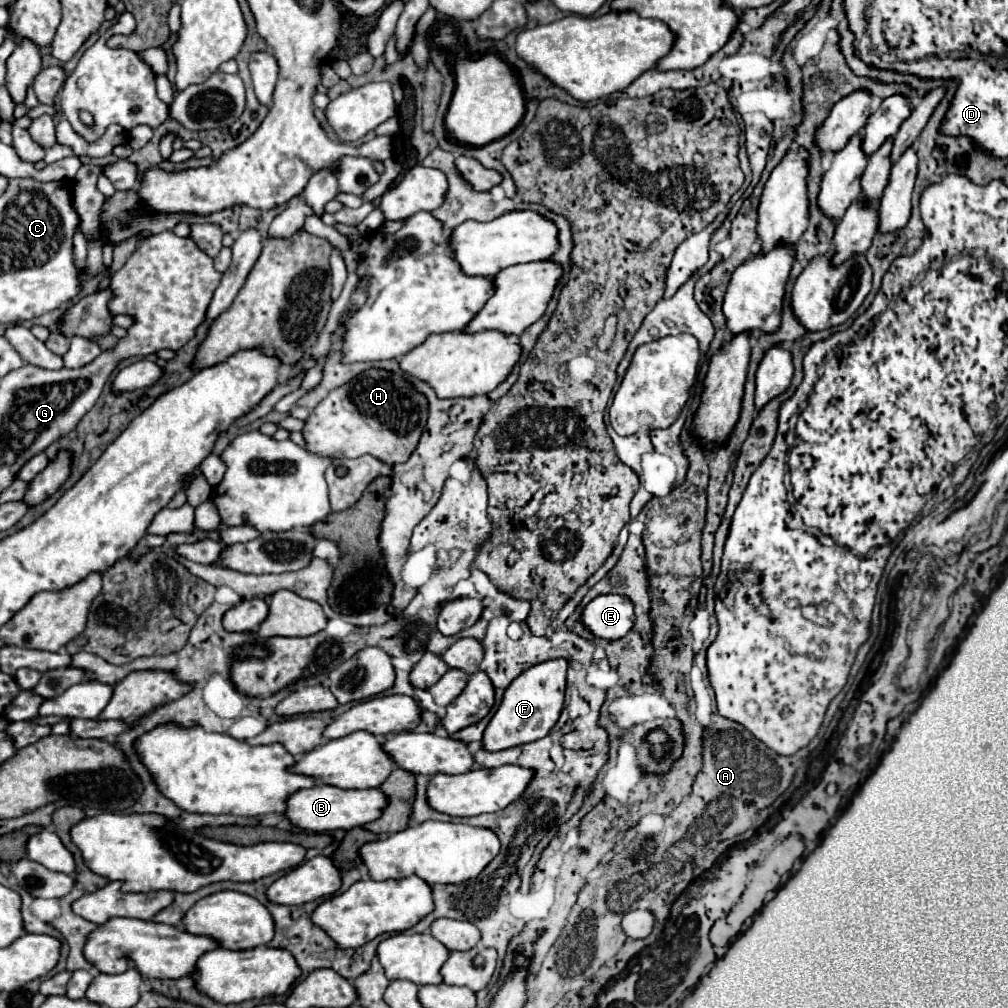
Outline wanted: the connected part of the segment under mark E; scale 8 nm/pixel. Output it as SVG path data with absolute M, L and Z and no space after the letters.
M600 595L584 607L580 623L594 637L608 641L620 639L634 625L632 601L628 601L628 597L622 595Z

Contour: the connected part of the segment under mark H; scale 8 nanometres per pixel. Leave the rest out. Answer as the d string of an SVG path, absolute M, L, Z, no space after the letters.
M368 369L334 389L306 419L304 449L328 459L354 459L372 455L382 463L408 461L416 449L428 419L428 401L400 373Z

